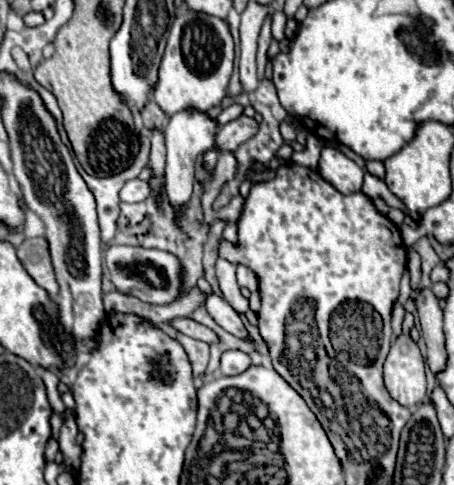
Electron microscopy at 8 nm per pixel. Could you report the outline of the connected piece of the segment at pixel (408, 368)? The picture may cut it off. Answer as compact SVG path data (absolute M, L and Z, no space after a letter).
M400 336L384 362L384 384L394 400L412 408L426 396L424 360L410 336Z

